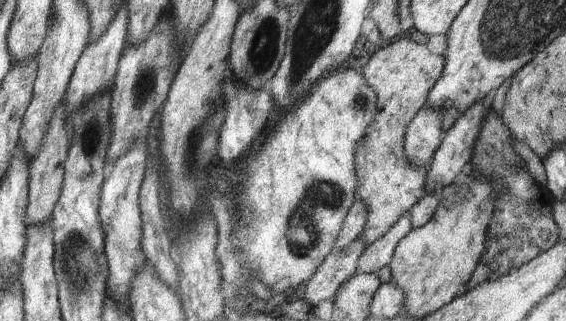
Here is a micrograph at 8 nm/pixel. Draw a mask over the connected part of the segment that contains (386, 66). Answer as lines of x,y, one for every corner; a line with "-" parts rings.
405,34
389,42
384,42
368,59
362,68
362,77
366,85
375,93
376,111
369,126
363,131
362,137
355,143
353,151
354,169
357,179
356,198
365,203
367,221
361,235
368,245
381,238
394,225
394,222
423,198
425,193
425,173
428,165
416,167
405,158
403,150
403,135
414,114
425,105
427,93
440,77
443,68
443,57
434,55
421,43
406,39

